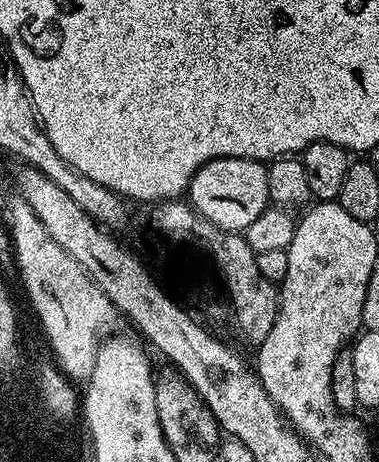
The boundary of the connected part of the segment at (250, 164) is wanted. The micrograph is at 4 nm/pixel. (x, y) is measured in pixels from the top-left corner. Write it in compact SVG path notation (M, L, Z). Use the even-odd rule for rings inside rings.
M237 157L207 161L193 175L186 197L201 218L215 228L224 233L243 234L244 229L250 227L250 223L254 223L254 219L258 219L258 215L262 215L262 211L270 205L265 162Z

